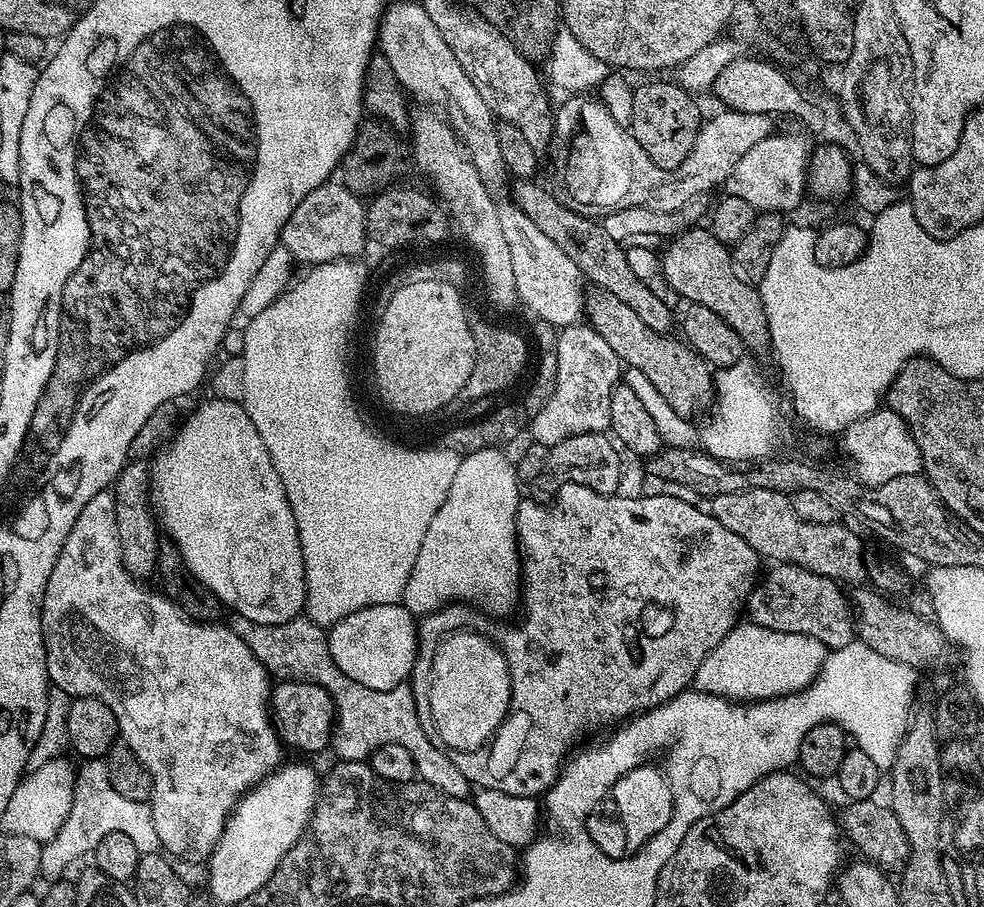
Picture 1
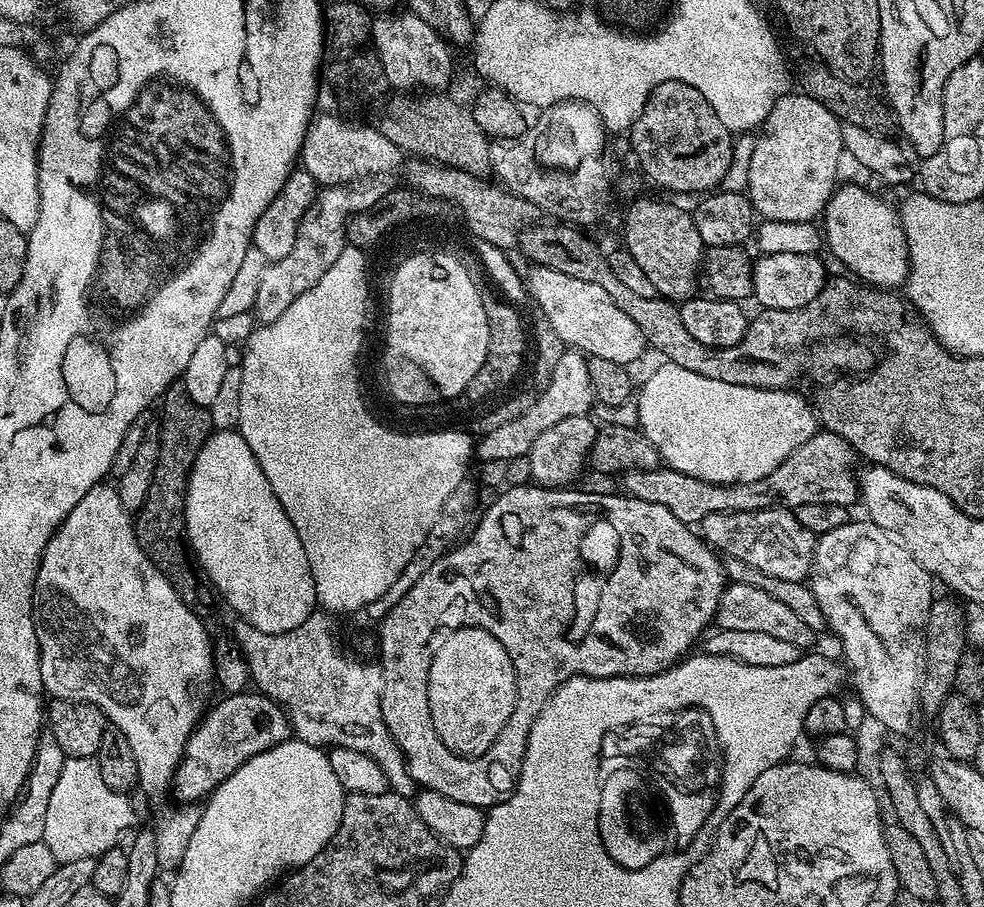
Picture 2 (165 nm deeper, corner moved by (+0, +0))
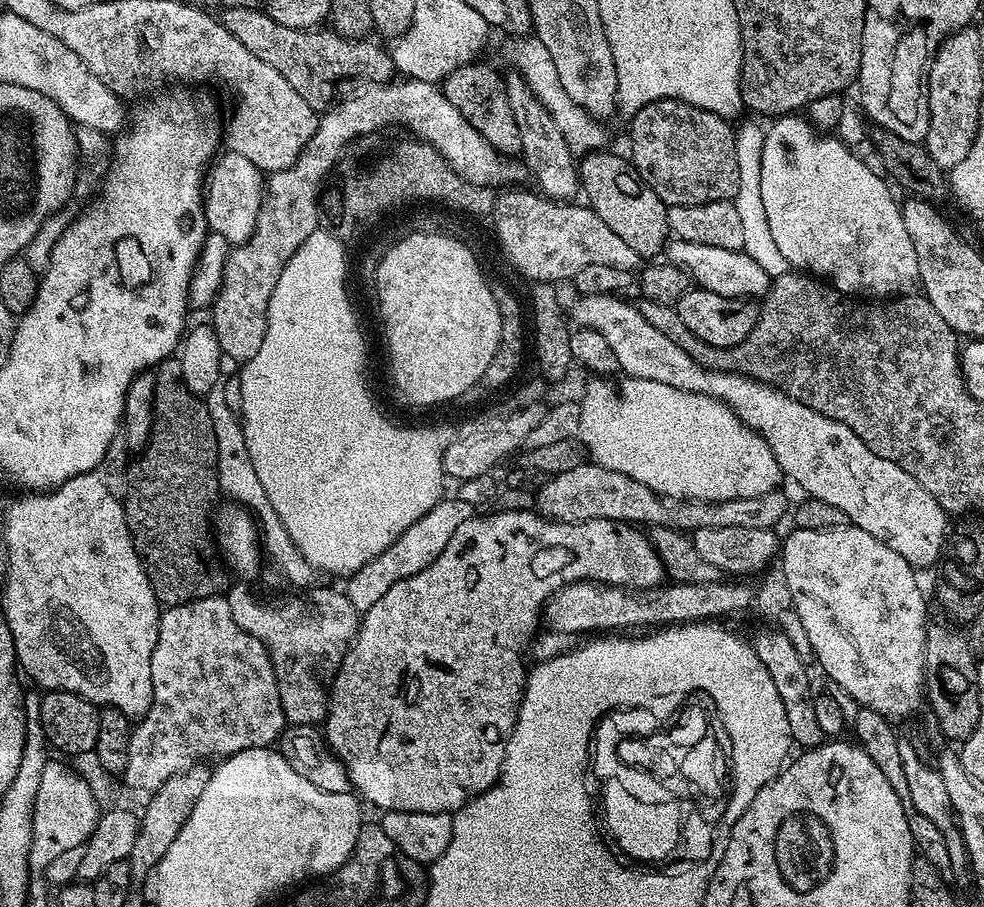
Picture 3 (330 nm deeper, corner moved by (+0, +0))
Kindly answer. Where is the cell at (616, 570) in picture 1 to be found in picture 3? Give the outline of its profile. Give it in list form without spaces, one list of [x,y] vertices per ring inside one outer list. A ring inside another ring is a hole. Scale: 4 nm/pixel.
[[[508,508],[505,512],[492,512],[489,516],[476,514],[471,520],[462,522],[462,526],[454,531],[453,538],[442,550],[442,554],[434,559],[434,562],[426,566],[421,573],[414,574],[409,580],[395,582],[394,586],[391,586],[390,590],[387,590],[386,594],[374,603],[374,606],[363,612],[356,639],[352,641],[351,648],[342,658],[336,677],[332,679],[328,698],[328,715],[322,721],[322,733],[328,747],[335,753],[337,759],[343,761],[351,787],[365,805],[373,804],[374,807],[384,812],[454,814],[462,805],[484,793],[484,786],[476,786],[478,782],[438,782],[436,750],[434,746],[430,746],[430,742],[422,742],[422,736],[430,734],[430,730],[422,728],[424,712],[432,704],[444,704],[442,700],[448,700],[446,704],[450,704],[452,700],[520,700],[526,679],[526,668],[524,672],[524,660],[520,655],[523,654],[524,647],[531,642],[536,627],[541,627],[544,603],[564,585],[577,584],[579,580],[591,580],[597,584],[613,584],[616,588],[647,590],[659,588],[665,583],[666,573],[664,564],[660,561],[659,554],[656,553],[649,537],[639,527],[623,520],[594,518],[593,520],[580,520],[576,524],[563,524],[560,520],[549,520],[532,510],[527,512],[524,508]]]

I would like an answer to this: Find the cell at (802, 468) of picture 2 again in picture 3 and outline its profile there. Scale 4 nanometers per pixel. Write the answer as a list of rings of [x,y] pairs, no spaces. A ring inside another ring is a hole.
[[[581,462],[574,470],[566,470],[557,476],[547,477],[545,484],[536,492],[535,511],[549,520],[560,520],[563,524],[576,524],[580,520],[606,518],[607,520],[623,520],[633,526],[668,525],[674,529],[695,530],[698,528],[721,528],[722,526],[750,526],[751,528],[777,527],[776,523],[784,516],[788,508],[788,500],[780,490],[767,492],[758,498],[734,498],[733,500],[673,500],[660,496],[650,490],[642,482],[630,478],[627,474],[618,474],[618,470],[606,470],[595,462]]]

